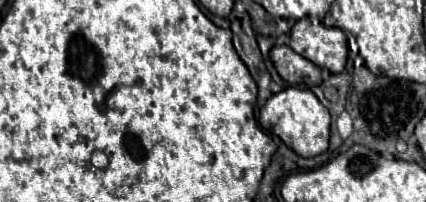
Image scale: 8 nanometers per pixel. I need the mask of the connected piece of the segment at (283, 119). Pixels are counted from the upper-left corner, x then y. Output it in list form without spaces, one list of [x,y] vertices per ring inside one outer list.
[[[290,86],[278,94],[272,94],[260,110],[260,126],[266,132],[276,134],[286,146],[290,146],[300,156],[318,156],[328,150],[330,114],[310,90]]]

